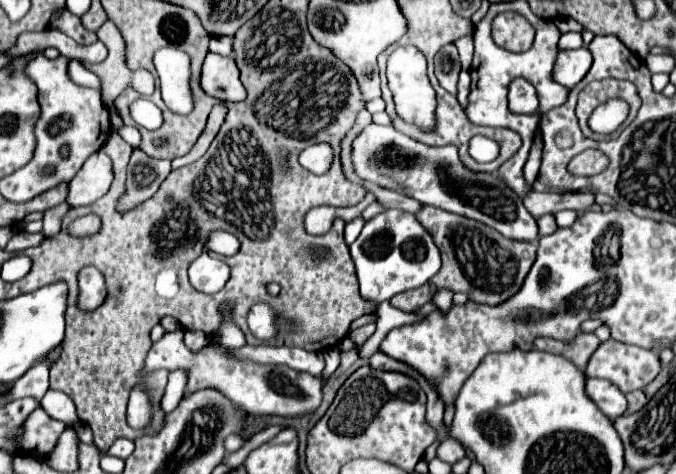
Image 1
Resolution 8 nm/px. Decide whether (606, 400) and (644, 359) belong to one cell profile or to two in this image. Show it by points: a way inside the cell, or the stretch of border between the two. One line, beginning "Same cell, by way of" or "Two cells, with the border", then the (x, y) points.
Two cells, with the border (587, 378), (609, 380), (609, 382), (616, 384), (617, 388), (626, 395)

